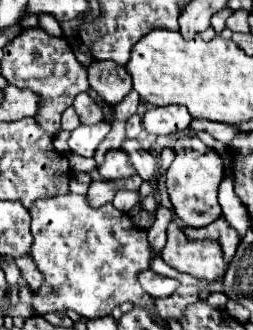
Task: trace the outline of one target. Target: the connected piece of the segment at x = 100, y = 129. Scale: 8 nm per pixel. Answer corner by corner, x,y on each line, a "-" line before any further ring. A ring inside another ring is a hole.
98,122
98,124
92,124
92,126
82,124
80,128
70,132
68,146
74,154
92,156
94,150
100,146
100,142
106,138
108,132
110,132
110,124
104,124
104,122

